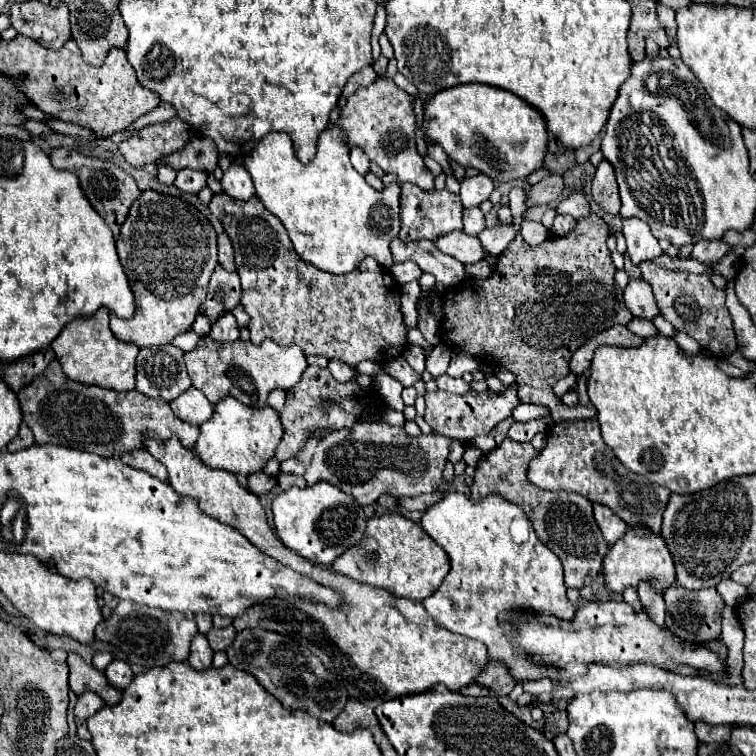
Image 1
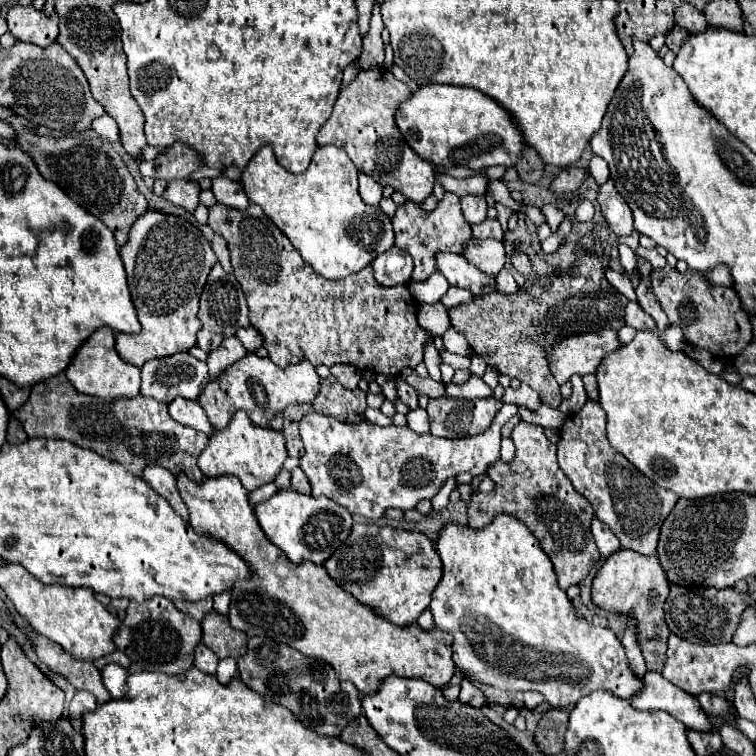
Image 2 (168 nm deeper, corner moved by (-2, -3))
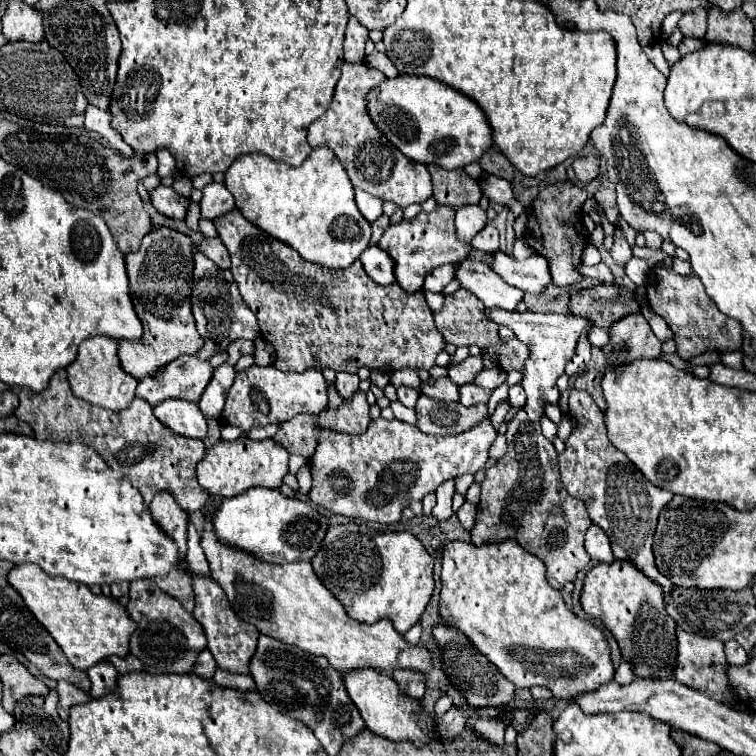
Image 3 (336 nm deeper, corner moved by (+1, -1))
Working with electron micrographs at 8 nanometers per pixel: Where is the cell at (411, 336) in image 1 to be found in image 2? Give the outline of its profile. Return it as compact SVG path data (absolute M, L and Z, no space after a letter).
M442 351L440 353L442 361L452 365L454 369L464 369L464 371L470 371L470 357L462 357L462 355L454 355L454 353L448 353L448 351Z

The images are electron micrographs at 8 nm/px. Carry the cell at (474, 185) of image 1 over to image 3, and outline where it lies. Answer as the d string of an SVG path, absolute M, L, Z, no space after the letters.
M461 205L455 215L457 237L471 241L471 237L487 225L487 213L479 205Z

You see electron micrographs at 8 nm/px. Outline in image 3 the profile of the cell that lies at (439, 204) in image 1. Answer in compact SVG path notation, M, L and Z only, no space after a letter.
M439 205L435 211L431 211L431 213L421 211L411 221L403 219L401 223L391 225L383 233L383 237L379 239L379 247L385 249L395 259L395 277L403 289L419 291L425 275L431 269L443 265L443 263L463 261L471 253L471 245L457 239L453 217L455 217L455 207Z

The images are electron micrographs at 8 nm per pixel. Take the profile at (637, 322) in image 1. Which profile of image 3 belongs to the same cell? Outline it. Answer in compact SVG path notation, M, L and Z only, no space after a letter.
M593 327L589 331L589 343L595 345L595 347L605 347L609 343L609 331L599 329L599 327Z

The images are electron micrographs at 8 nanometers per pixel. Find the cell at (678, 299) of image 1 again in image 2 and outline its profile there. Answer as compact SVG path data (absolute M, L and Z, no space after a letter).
M666 265L664 269L654 269L652 291L660 301L664 313L668 315L670 323L680 325L684 337L692 345L708 349L712 355L718 357L736 357L752 341L752 323L750 317L740 309L738 295L730 287L726 295L726 287L710 285L702 271L686 269L680 273L670 265Z

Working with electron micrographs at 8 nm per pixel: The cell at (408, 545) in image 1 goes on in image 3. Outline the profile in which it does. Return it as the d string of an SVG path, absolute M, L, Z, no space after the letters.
M367 523L333 525L311 565L325 587L343 601L351 617L363 623L387 617L399 633L407 633L419 621L435 587L433 557L415 535L407 531L375 531Z

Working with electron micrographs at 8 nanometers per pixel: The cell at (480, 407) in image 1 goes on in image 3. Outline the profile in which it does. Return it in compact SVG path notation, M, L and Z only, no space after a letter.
M421 395L417 401L419 429L427 435L457 435L487 417L487 405L479 403L473 407L459 405L457 401L437 401Z

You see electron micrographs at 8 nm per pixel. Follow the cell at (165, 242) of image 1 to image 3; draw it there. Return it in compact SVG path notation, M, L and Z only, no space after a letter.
M159 225L141 239L135 253L125 255L131 301L143 323L143 337L137 341L119 341L119 359L121 367L135 379L155 373L179 355L195 355L203 347L203 339L195 329L195 319L191 313L195 249L197 247L191 237Z

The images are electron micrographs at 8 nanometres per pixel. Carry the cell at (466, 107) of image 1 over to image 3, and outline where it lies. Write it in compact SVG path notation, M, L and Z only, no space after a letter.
M401 75L383 81L371 91L369 113L387 139L417 163L461 169L479 161L493 147L493 131L483 109L461 91L431 77Z

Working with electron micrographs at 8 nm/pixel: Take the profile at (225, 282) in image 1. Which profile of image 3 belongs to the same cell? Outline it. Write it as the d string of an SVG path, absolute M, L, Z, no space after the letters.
M195 253L191 303L193 303L193 317L197 321L197 331L205 341L203 349L197 353L199 359L209 359L213 353L225 351L227 345L235 339L257 339L259 337L257 317L243 303L231 271L219 269L211 259L207 259L201 253Z

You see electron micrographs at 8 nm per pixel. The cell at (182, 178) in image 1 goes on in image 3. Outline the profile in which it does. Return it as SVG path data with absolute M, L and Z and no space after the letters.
M159 185L155 191L151 191L151 203L153 207L167 215L167 217L175 217L175 219L183 219L185 213L187 213L187 207L189 207L189 199L175 193L173 187L165 187L165 185Z

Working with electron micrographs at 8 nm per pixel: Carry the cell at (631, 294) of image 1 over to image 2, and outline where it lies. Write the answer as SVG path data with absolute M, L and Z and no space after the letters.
M630 301L626 305L626 317L624 317L626 325L634 327L634 329L642 329L642 331L654 331L654 319L634 301Z

